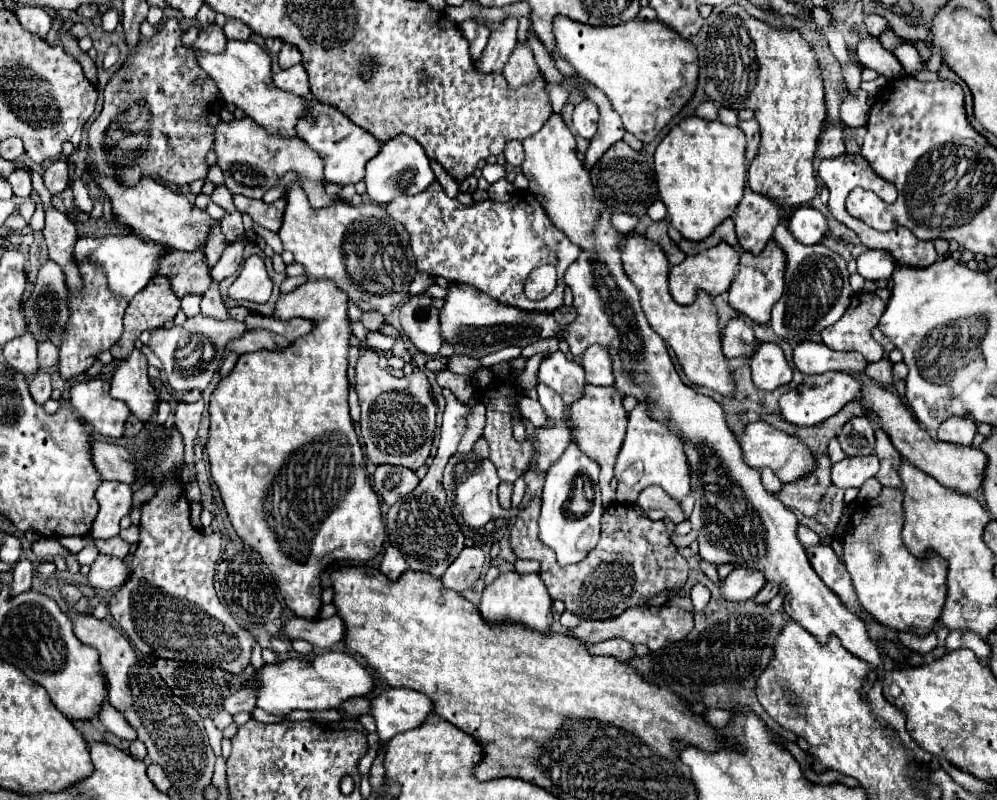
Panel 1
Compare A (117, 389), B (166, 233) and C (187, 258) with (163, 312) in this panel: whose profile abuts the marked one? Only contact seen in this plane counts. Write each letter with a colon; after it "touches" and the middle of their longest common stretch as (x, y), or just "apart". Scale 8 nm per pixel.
A: touches (129, 356)
B: apart
C: touches (171, 285)

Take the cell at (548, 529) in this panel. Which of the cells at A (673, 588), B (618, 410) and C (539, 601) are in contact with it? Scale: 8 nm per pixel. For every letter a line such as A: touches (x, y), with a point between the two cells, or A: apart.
A: touches (553, 548)
B: touches (597, 463)
C: apart

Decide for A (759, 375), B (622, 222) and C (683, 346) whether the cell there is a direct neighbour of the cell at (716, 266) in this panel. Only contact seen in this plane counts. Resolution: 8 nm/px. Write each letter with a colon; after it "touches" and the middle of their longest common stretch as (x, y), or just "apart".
A: apart
B: apart
C: touches (677, 301)

